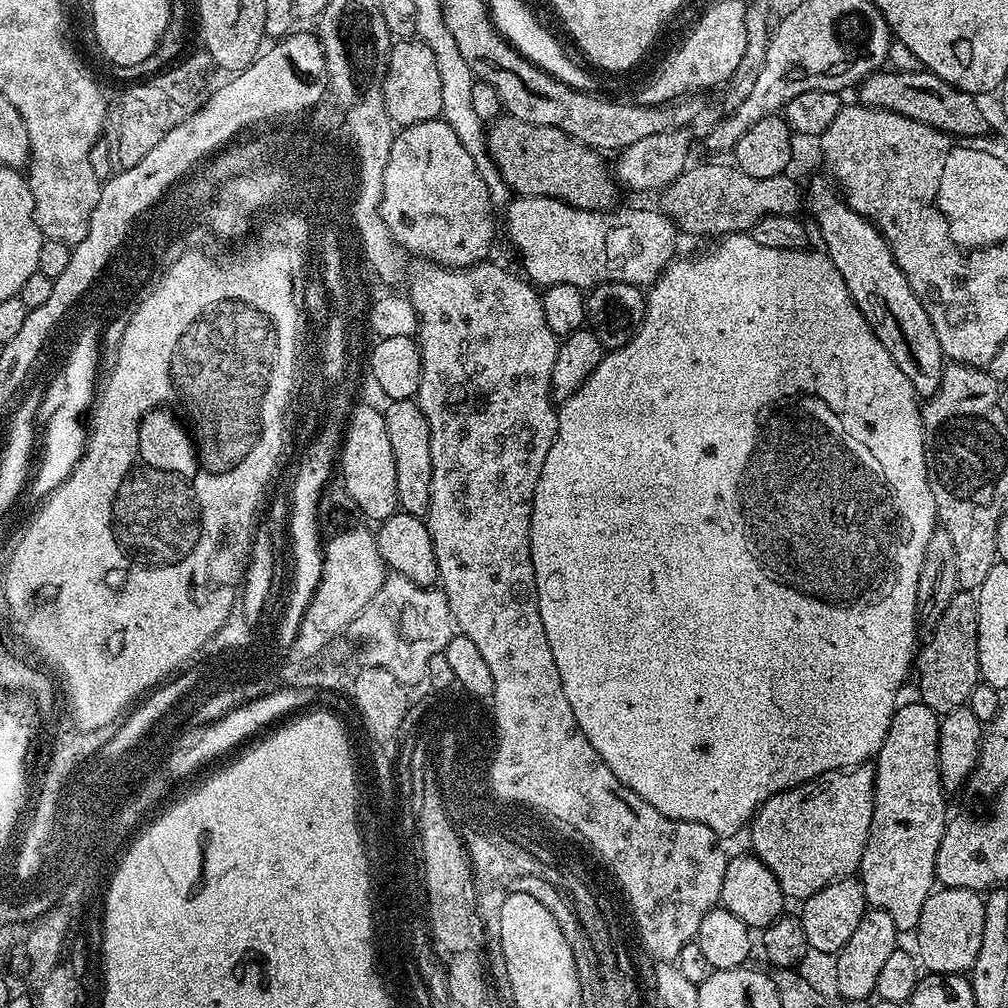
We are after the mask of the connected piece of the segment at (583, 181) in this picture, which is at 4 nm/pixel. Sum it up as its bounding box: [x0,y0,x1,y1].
[487,114,617,210]

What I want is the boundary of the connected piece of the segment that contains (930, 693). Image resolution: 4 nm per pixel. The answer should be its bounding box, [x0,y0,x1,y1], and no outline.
[914,590,981,714]

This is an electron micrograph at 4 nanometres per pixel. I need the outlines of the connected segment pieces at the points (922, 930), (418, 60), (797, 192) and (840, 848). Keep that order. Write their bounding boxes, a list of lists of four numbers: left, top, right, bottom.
[[914,887,984,974],[384,38,442,126],[662,163,802,238],[750,763,876,902]]

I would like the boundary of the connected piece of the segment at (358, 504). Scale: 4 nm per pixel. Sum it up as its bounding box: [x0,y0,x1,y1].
[338,403,398,522]

